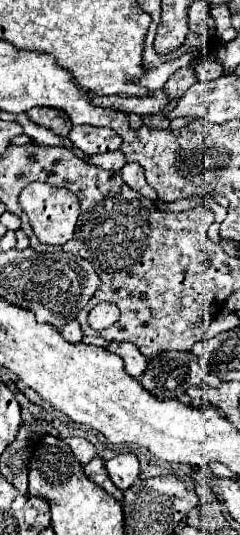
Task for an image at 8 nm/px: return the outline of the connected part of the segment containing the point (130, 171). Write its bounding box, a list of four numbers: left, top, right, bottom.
[120,162,156,200]

